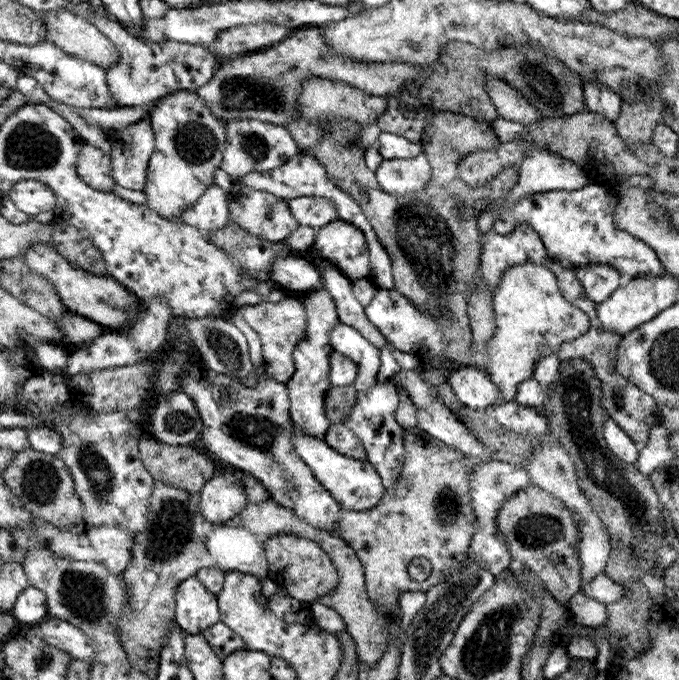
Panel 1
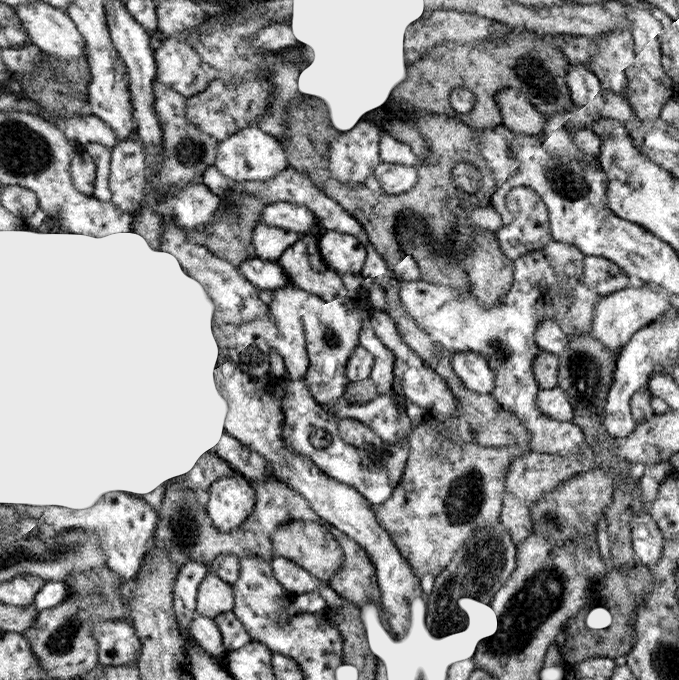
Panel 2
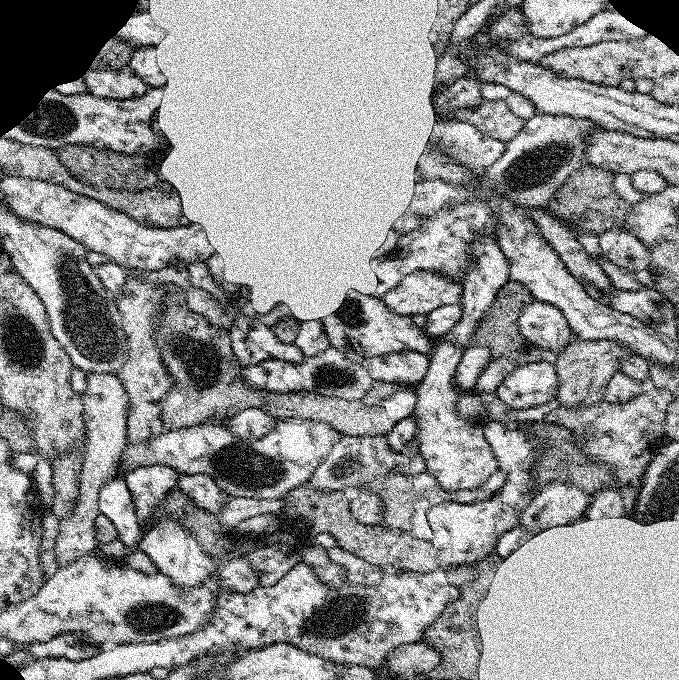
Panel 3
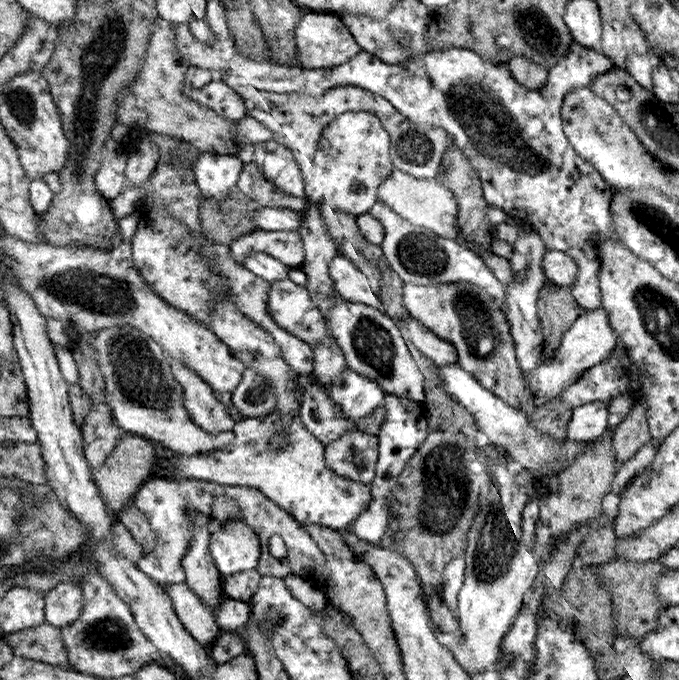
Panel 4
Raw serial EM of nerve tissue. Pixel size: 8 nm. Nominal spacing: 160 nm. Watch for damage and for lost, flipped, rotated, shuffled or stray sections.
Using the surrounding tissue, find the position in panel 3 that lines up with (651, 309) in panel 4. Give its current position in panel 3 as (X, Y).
(158, 615)

